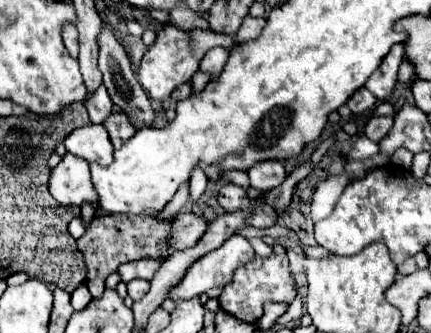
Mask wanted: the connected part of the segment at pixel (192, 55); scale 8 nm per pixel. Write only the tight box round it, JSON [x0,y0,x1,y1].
[139,17,265,101]

